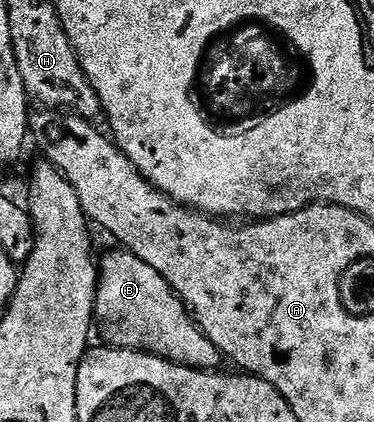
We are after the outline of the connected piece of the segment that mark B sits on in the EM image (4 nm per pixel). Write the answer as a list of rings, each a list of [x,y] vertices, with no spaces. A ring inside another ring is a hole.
[[[115,249],[98,263],[100,282],[97,284],[96,312],[97,318],[108,323],[113,330],[113,342],[119,348],[147,350],[160,358],[167,358],[181,367],[195,367],[201,371],[219,368],[222,356],[219,349],[200,332],[200,326],[192,320],[183,301],[174,293],[172,286],[158,273],[158,269],[150,269],[146,261],[142,261],[129,251]]]

